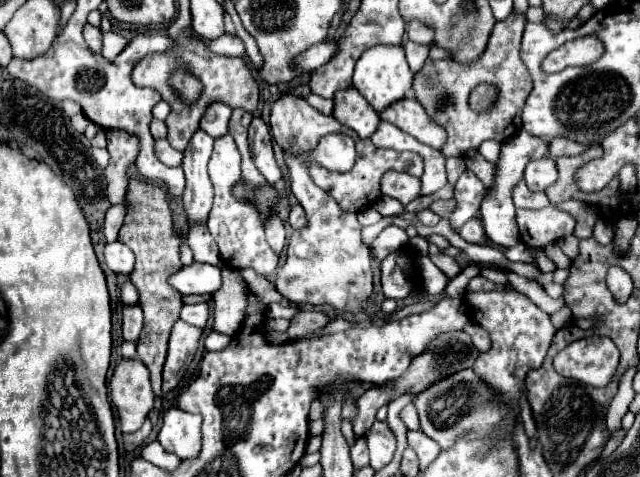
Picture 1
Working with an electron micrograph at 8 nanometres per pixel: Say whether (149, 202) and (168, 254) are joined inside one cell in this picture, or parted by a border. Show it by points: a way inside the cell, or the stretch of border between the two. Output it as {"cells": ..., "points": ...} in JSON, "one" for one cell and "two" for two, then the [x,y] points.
{"cells":"one","points":[[165,209],[169,243]]}

